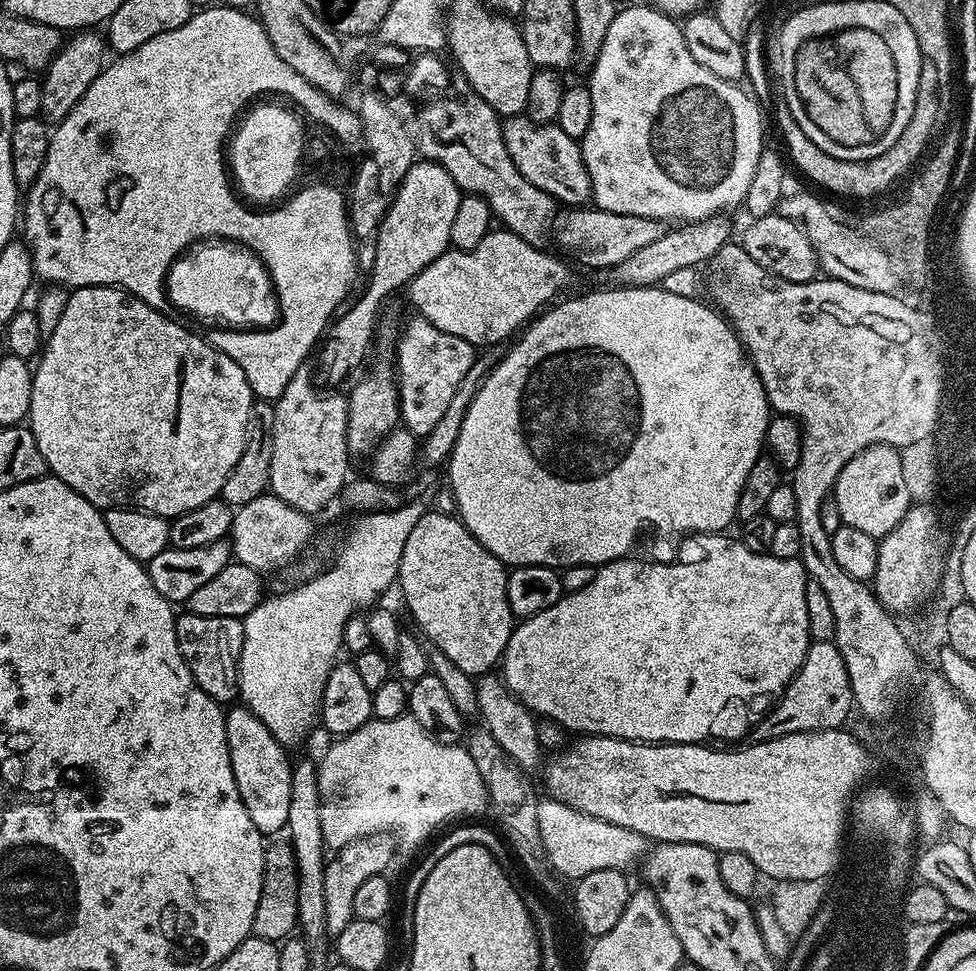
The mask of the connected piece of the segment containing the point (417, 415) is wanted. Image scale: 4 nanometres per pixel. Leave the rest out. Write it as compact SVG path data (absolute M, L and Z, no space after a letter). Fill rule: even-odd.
M419 314L400 332L396 340L394 379L400 395L400 424L422 438L434 430L442 414L450 406L466 370L476 361L478 352L473 344L432 325Z

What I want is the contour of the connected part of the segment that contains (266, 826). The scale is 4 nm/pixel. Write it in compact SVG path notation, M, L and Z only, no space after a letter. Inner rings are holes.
M232 706L225 711L224 721L226 722L226 742L228 743L228 749L230 750L230 766L234 770L234 782L238 786L238 794L242 798L242 802L246 806L246 814L250 814L250 822L254 822L254 826L258 826L258 830L265 834L271 834L271 832L283 833L288 826L288 819L290 818L290 778L292 777L292 765L293 761L288 760L285 745L278 742L278 738L274 738L274 734L270 734L270 730L266 730L266 726L262 726L262 722L255 714L250 711L249 708L243 706Z

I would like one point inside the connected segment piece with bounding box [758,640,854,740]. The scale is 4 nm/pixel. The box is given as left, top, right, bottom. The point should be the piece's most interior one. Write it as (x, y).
(819, 697)

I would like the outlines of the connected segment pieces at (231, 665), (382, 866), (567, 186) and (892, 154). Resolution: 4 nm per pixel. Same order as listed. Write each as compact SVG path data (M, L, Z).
M184 610L177 615L176 633L178 650L182 650L182 658L186 666L190 666L194 682L198 682L198 686L202 686L202 690L206 690L206 694L210 694L210 698L214 698L217 704L231 705L237 699L240 683L240 655L244 641L243 619L239 616L206 618L206 614L194 614Z
M379 832L373 836L363 836L350 842L335 853L336 856L324 866L324 885L326 886L326 926L328 936L335 938L346 930L346 926L354 918L354 897L358 889L375 876L383 876L392 864L398 844L389 833Z
M524 114L505 119L502 127L506 150L526 182L538 186L540 192L550 194L561 205L584 206L589 203L592 195L590 174L584 165L579 143L570 138L566 130L559 128L554 122L535 124Z
M928 88L927 90L918 93L916 95L916 101L914 102L914 114L910 114L910 122L906 122L906 130L902 130L902 134L900 137L898 137L898 142L894 142L894 146L890 146L890 150L886 150L886 154L878 154L878 158L870 158L869 160L839 160L838 158L834 158L834 154L826 154L826 150L822 150L822 146L814 146L814 142L810 142L810 138L806 138L806 134L802 130L802 126L798 126L798 122L794 122L794 114L790 114L790 106L786 103L785 100L782 98L777 99L775 101L776 104L776 124L778 127L780 127L780 132L782 135L784 135L784 144L786 147L788 147L788 154L786 153L787 159L790 161L792 159L792 164L794 167L797 168L798 171L801 172L802 175L805 176L806 179L809 180L812 184L817 184L820 188L825 188L828 192L833 192L836 196L849 196L852 200L868 200L871 198L871 196L880 196L883 194L884 191L887 190L888 187L891 186L892 183L895 182L895 180L900 180L903 178L904 175L907 174L908 171L911 170L912 167L915 166L916 163L919 165L921 163L920 155L923 154L924 151L927 150L928 146L930 148L930 145L933 143L933 140L929 134L928 134L928 128L932 128L932 120L938 120L936 119L936 98L933 96L933 92L931 88Z

